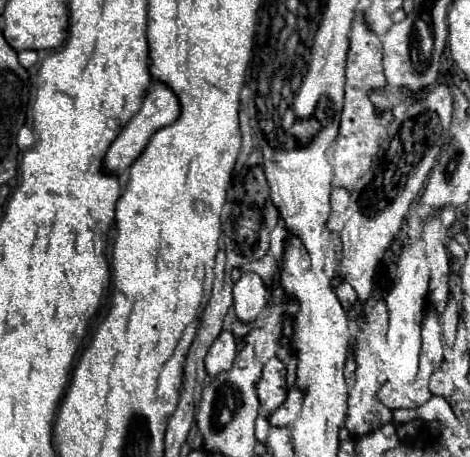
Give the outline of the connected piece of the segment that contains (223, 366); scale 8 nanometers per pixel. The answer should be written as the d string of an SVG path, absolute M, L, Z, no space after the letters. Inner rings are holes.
M223 330L223 332L215 338L215 342L211 344L209 354L207 354L207 358L205 358L209 372L211 372L211 374L217 374L217 372L221 372L221 370L229 370L229 368L233 366L235 354L237 354L235 334L229 332L229 330Z

